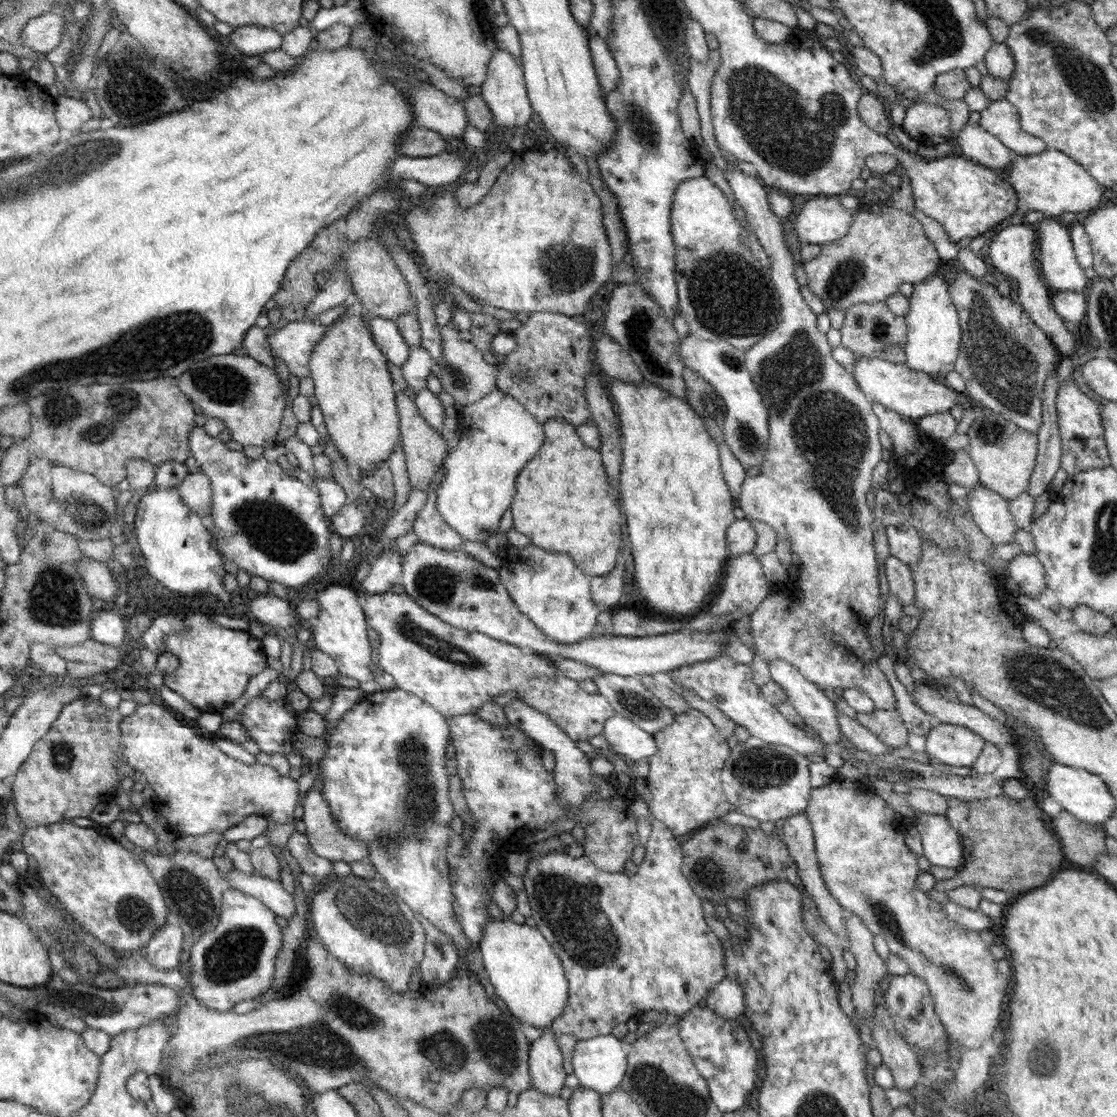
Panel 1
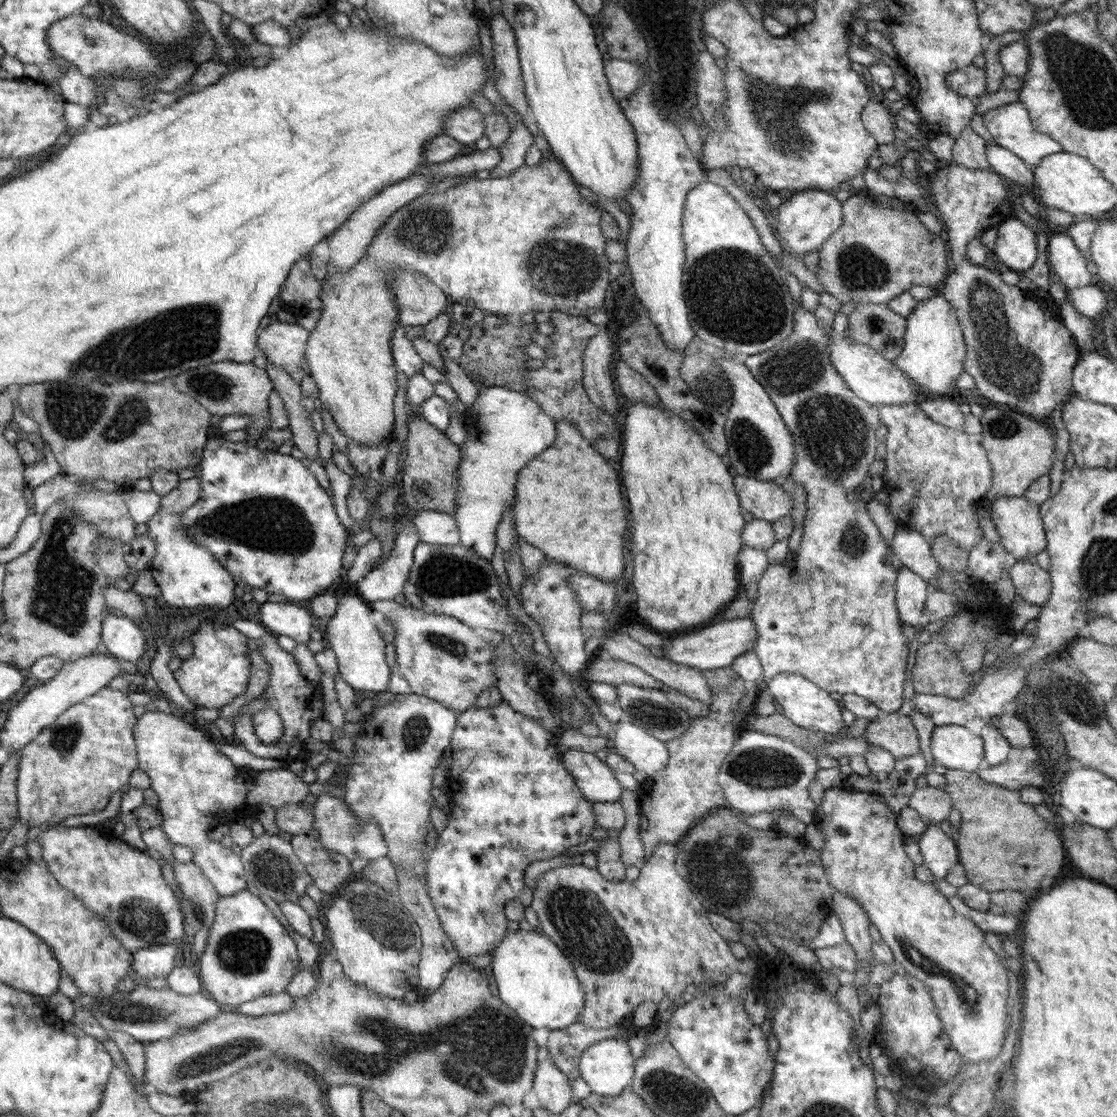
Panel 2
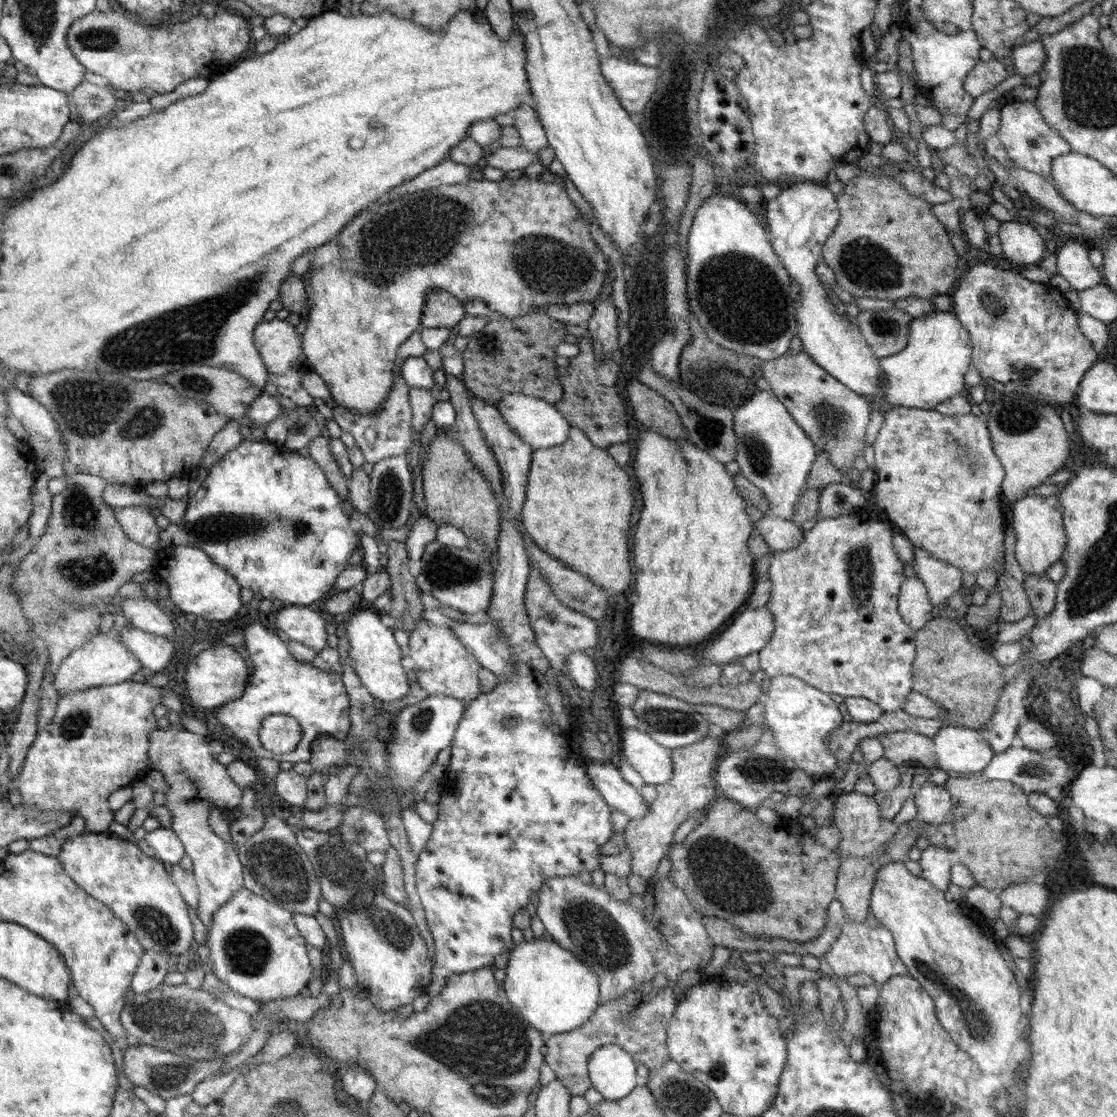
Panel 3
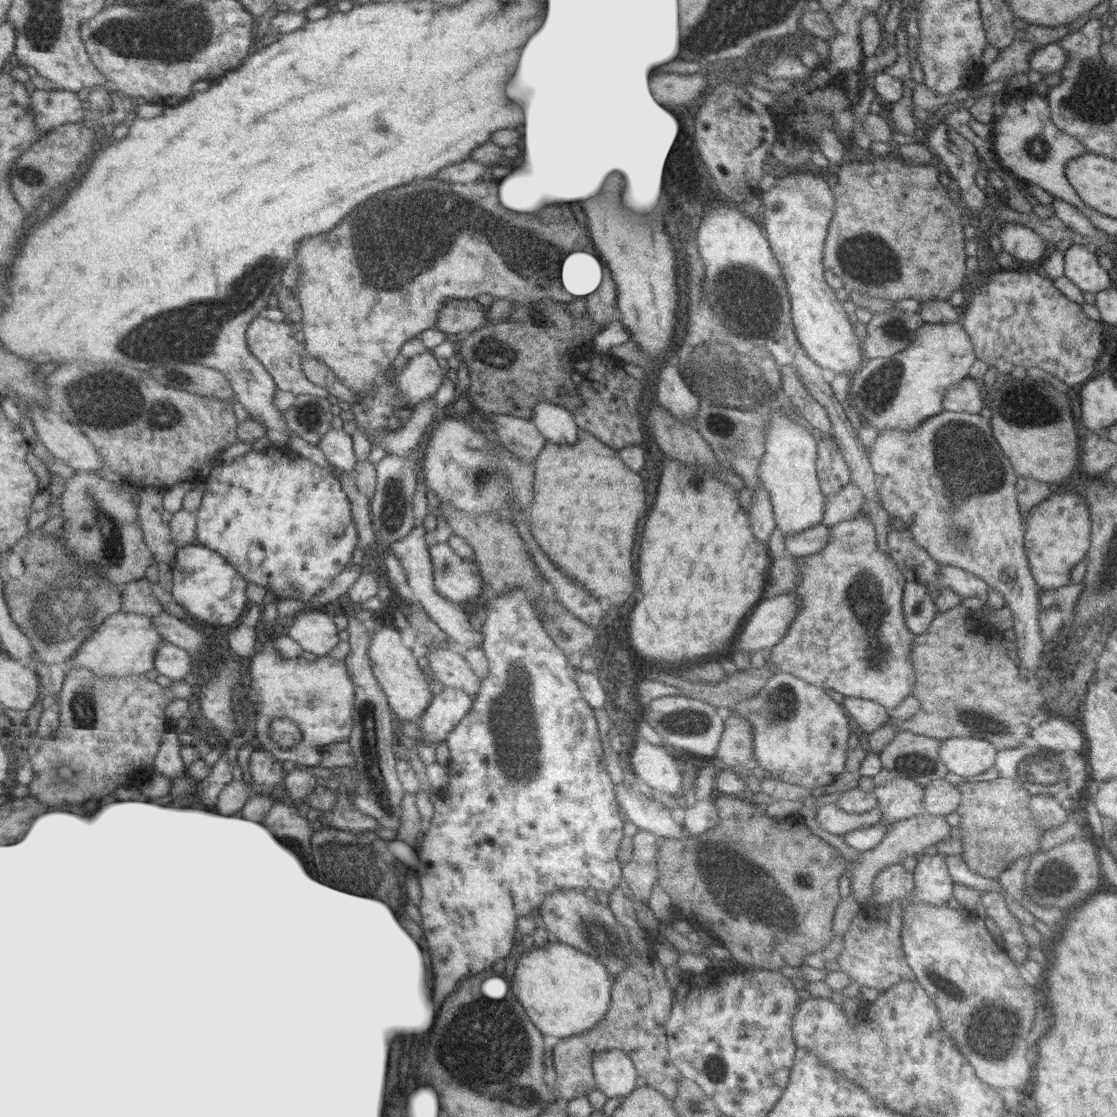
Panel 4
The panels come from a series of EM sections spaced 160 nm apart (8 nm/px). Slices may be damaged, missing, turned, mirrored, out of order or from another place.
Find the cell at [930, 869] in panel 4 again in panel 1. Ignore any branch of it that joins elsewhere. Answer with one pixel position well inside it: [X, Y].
[942, 845]

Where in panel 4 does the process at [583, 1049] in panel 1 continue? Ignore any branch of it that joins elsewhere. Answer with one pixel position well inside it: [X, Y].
[615, 1075]

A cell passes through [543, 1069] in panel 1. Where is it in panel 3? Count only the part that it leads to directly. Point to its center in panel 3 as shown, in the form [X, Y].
[553, 1108]

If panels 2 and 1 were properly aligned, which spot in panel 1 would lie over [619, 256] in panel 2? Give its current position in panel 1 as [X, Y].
[619, 256]

